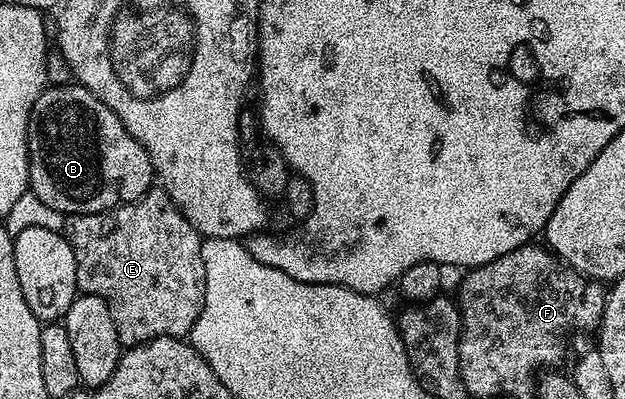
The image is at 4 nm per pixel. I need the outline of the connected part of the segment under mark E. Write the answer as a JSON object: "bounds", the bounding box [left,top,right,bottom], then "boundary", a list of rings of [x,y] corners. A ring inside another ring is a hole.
{"bounds":[66,185,206,348],"boundary":[[[154,185],[141,199],[135,199],[133,203],[121,203],[111,211],[96,211],[92,215],[67,216],[66,238],[76,258],[77,288],[85,295],[97,295],[102,297],[102,301],[106,301],[106,305],[110,309],[110,317],[114,317],[116,322],[118,337],[125,348],[134,347],[137,343],[148,343],[163,335],[171,339],[178,339],[191,332],[200,316],[206,293],[206,265],[202,265],[202,236],[194,229],[194,225],[190,225],[190,221],[186,221],[184,214],[176,208],[176,203],[164,192],[163,187]]]}

